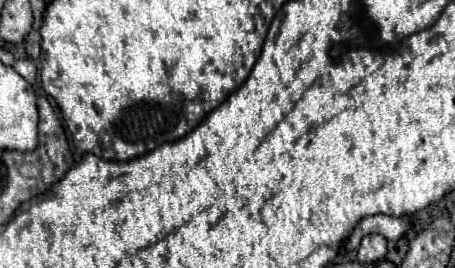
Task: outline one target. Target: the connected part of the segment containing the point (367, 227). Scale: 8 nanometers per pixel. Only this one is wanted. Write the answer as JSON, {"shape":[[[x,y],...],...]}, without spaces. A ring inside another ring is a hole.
{"shape":[[[388,215],[366,217],[366,219],[362,219],[362,221],[354,227],[352,235],[348,237],[346,249],[356,249],[356,247],[360,245],[362,237],[368,235],[368,233],[380,233],[380,235],[384,235],[388,241],[396,241],[396,239],[400,239],[402,235],[406,235],[410,229],[412,229],[412,223],[402,221],[402,219],[396,219],[396,217],[388,217]]]}

